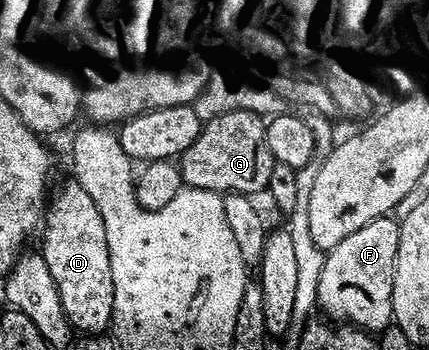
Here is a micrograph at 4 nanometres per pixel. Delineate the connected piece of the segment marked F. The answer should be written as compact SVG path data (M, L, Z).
M391 215L379 216L354 230L354 234L346 234L338 246L327 249L324 265L320 268L322 278L318 278L316 299L319 311L325 317L354 324L373 334L383 332L393 323L392 283L399 233L399 223Z

